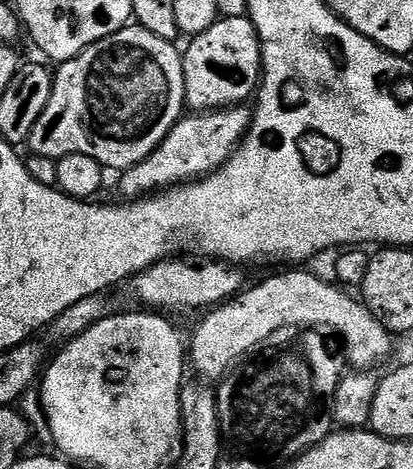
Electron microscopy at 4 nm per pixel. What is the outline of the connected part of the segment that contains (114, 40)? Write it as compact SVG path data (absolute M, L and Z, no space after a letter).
M131 23L110 37L92 43L80 55L63 61L53 74L51 97L43 114L36 119L28 140L31 154L53 159L79 153L92 155L103 170L125 171L140 163L172 131L172 127L183 116L186 103L184 91L183 54L172 41L152 35L152 31Z

